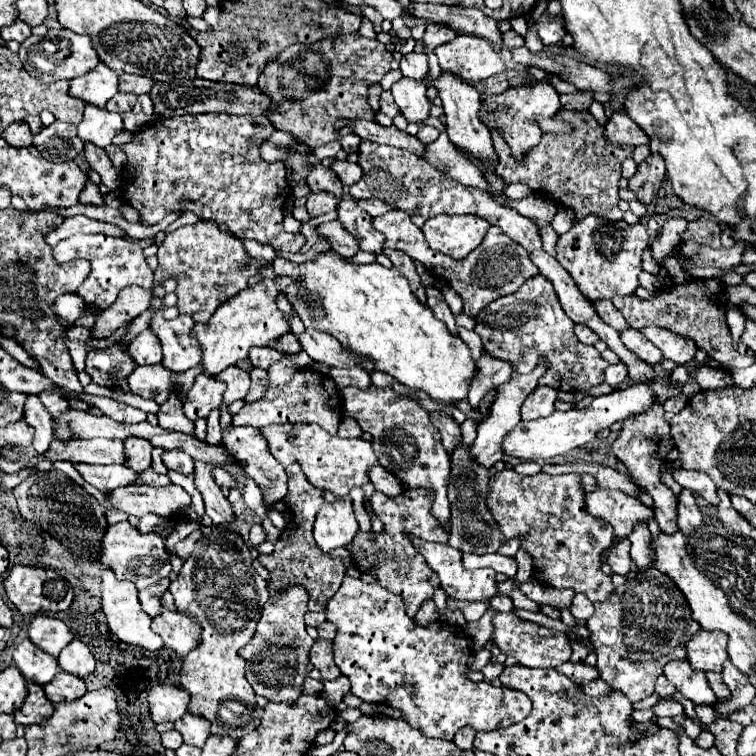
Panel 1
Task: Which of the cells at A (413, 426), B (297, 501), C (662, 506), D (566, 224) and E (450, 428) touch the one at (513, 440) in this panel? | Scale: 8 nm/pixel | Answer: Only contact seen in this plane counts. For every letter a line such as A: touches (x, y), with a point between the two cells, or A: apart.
A: apart
B: apart
C: touches (639, 412)
D: apart
E: apart

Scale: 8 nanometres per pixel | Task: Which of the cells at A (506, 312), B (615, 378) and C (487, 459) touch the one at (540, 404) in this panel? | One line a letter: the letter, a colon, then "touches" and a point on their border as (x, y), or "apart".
A: touches (549, 386)
B: apart
C: touches (525, 400)

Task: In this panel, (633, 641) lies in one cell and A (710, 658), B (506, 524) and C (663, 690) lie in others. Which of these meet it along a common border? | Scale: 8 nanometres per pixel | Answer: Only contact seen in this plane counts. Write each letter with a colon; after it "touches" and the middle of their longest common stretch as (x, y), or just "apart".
A: touches (687, 643)
B: touches (608, 598)
C: touches (655, 681)

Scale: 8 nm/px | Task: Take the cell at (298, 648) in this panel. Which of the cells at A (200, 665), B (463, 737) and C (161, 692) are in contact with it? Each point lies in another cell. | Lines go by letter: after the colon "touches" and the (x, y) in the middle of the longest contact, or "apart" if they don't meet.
A: touches (246, 644)
B: apart
C: apart

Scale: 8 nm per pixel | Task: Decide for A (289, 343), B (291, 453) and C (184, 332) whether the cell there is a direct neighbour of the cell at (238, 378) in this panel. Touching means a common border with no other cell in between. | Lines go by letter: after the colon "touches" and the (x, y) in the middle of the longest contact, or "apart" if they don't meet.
A: apart
B: apart
C: apart

